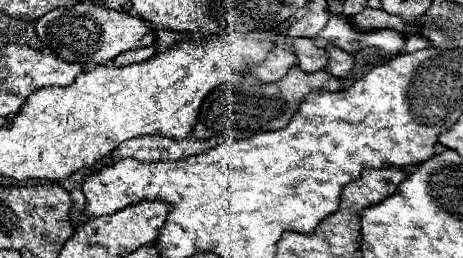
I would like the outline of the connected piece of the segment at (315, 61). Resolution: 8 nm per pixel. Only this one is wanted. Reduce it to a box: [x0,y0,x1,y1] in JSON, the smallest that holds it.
[293,38,329,72]

